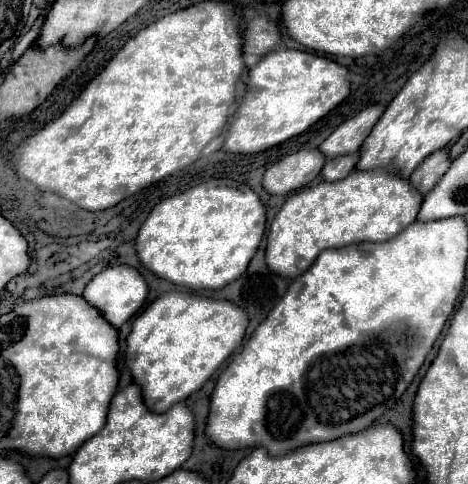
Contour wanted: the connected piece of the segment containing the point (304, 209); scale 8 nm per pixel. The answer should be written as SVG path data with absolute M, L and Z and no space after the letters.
M385 169L351 171L335 183L317 183L293 193L275 215L265 247L265 263L281 279L297 279L325 249L359 243L383 243L399 235L417 217L421 199L409 191L409 181Z

